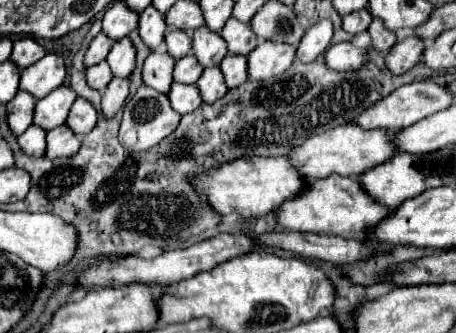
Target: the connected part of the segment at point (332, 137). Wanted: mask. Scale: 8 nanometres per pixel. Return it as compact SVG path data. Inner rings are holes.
M344 124L344 126L338 126L324 134L312 136L302 146L292 148L292 152L288 154L288 160L300 172L300 176L306 180L316 180L316 178L324 178L324 176L332 176L332 174L360 176L368 168L374 168L374 166L386 162L394 154L388 134L394 134L394 132L364 130L356 124Z

